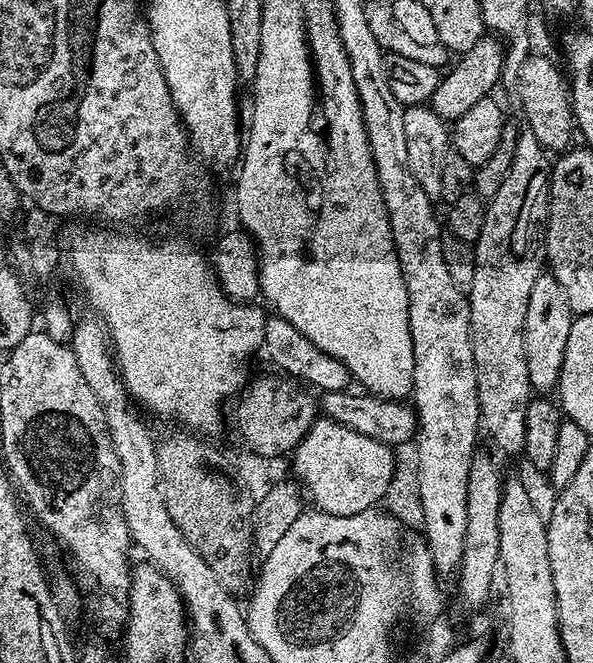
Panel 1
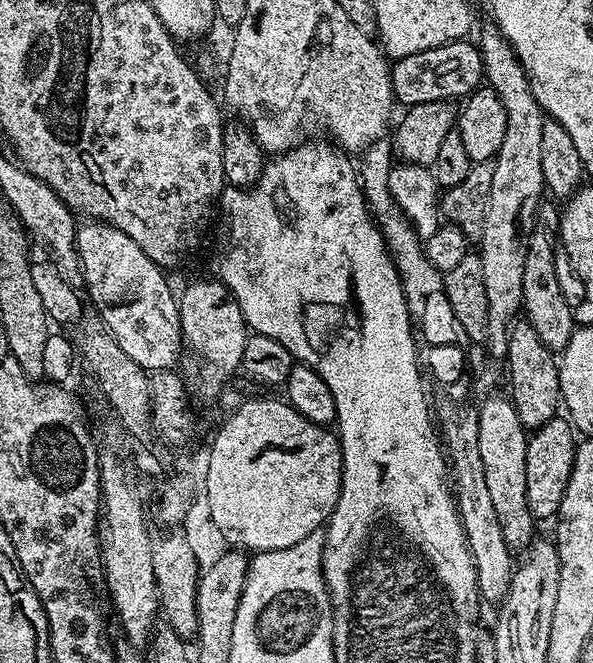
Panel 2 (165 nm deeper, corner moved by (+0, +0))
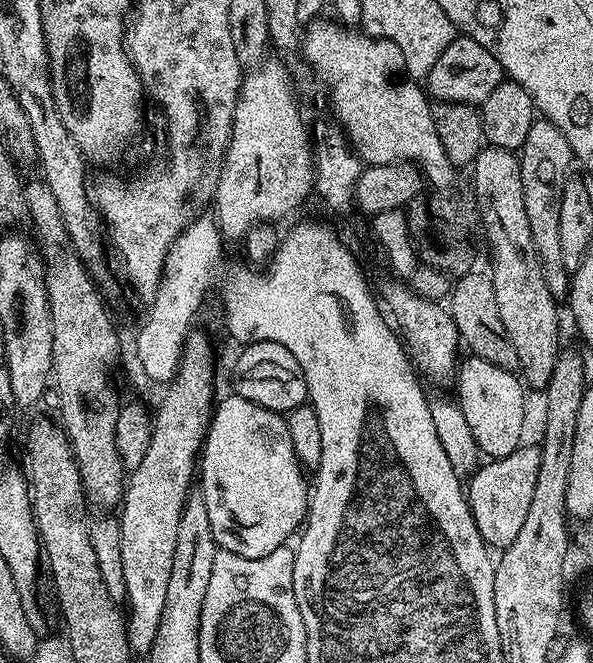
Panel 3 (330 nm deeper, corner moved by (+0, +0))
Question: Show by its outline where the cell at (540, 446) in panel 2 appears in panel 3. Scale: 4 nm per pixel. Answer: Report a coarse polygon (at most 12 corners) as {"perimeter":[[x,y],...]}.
{"perimeter":[[539,447],[481,463],[466,499],[480,537],[506,549],[530,510]]}

